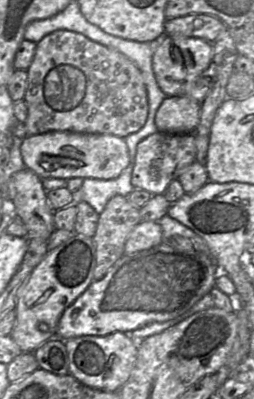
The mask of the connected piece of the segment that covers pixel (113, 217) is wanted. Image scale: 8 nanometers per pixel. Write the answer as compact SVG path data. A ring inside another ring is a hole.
M116 195L99 214L93 236L96 254L93 280L100 280L124 254L128 236L141 222L140 209L134 206L128 197Z

